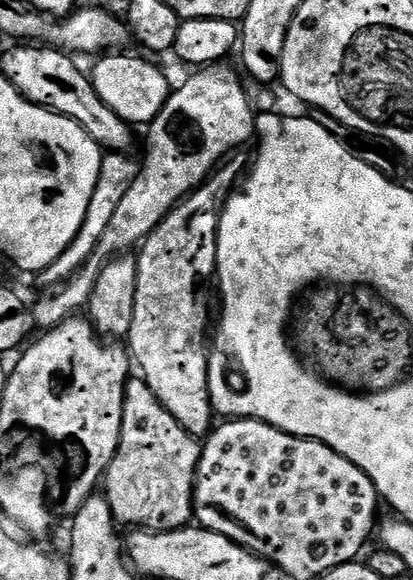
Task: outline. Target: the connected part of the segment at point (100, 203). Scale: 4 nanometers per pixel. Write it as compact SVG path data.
M108 152L101 157L98 184L94 184L94 196L90 196L88 206L84 210L82 228L78 228L78 234L74 236L70 246L62 252L62 256L58 256L58 260L54 260L54 264L50 264L45 270L39 271L41 287L51 288L60 285L67 278L77 274L86 264L86 260L90 260L94 248L98 248L98 240L102 240L102 232L106 232L110 219L114 217L114 211L118 209L118 203L123 200L127 190L130 189L130 184L134 184L134 180L140 174L141 163L137 159L135 162L130 155L128 152Z

